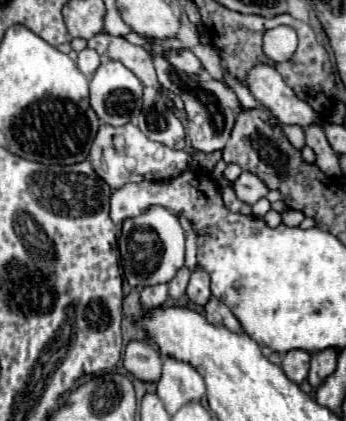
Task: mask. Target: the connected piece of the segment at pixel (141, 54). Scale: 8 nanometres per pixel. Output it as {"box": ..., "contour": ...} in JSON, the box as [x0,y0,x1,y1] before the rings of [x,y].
{"box":[87,32,161,88],"contour":[[[107,32],[93,36],[87,42],[87,46],[97,50],[101,56],[107,56],[111,60],[119,60],[121,64],[125,64],[145,86],[161,88],[153,68],[153,54],[145,46],[135,46],[123,36],[111,36]]]}

